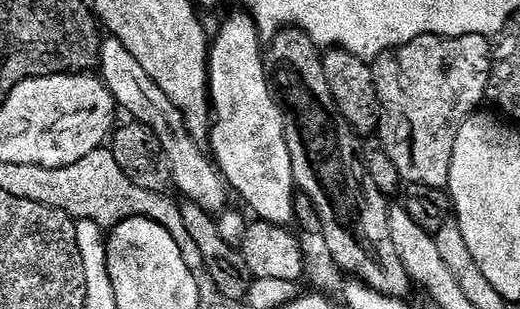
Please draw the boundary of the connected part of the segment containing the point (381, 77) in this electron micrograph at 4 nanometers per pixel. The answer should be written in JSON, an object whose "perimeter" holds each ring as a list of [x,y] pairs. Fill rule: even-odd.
{"perimeter":[[[422,35],[400,47],[382,51],[379,58],[374,60],[371,72],[377,85],[379,103],[383,106],[377,139],[385,153],[389,153],[393,165],[397,165],[397,173],[404,184],[420,183],[446,188],[457,129],[470,115],[480,110],[479,102],[484,102],[491,76],[492,54],[492,40],[485,35]]]}

